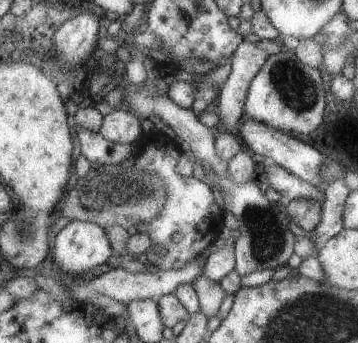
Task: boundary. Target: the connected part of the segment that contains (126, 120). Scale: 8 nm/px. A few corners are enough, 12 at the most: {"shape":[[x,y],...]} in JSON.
{"shape":[[116,108],[98,133],[109,142],[132,145],[143,134],[136,114]]}

